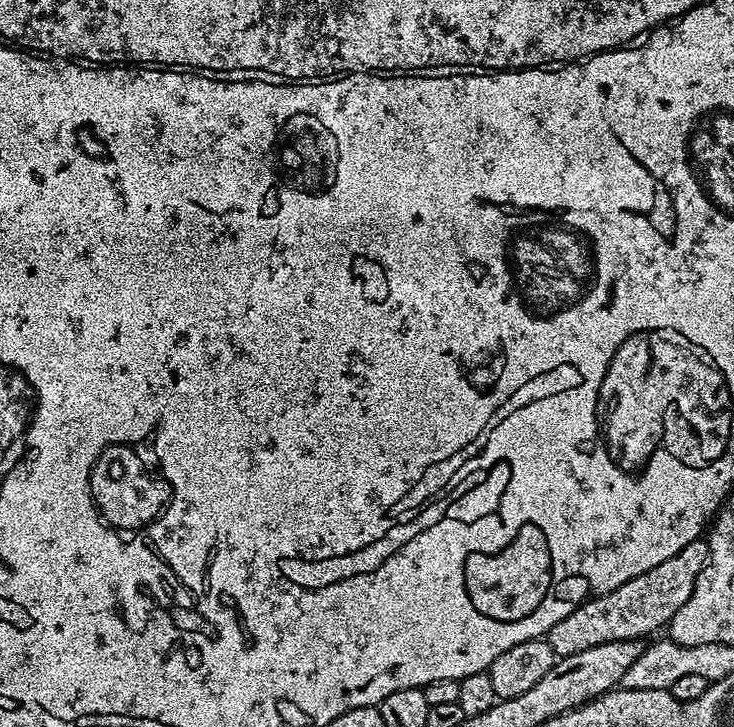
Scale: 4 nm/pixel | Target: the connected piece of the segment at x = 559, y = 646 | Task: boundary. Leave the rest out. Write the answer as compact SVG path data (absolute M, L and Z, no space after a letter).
M701 538L690 542L686 550L678 550L674 558L666 558L654 570L646 570L638 578L630 578L618 590L610 590L601 596L584 601L562 618L548 632L548 645L556 651L557 657L582 654L590 646L602 646L602 642L622 642L623 640L644 640L651 632L663 629L672 623L674 614L686 606L694 594L698 574L708 565L708 542Z

